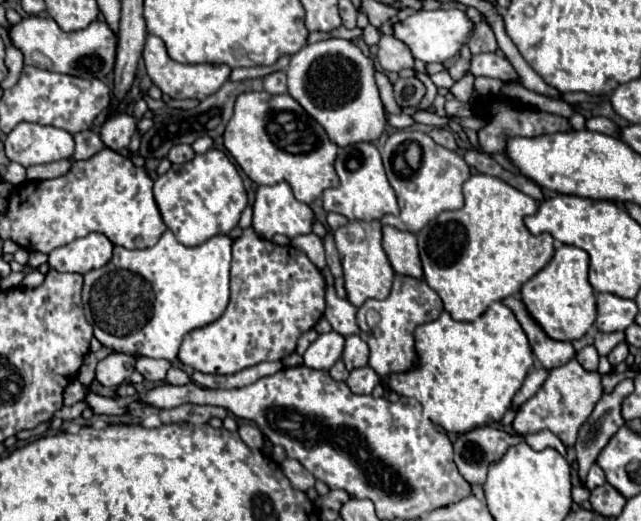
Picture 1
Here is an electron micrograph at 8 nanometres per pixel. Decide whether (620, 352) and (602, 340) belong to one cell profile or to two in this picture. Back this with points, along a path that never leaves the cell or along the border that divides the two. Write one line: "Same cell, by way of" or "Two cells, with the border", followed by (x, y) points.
Two cells, with the border (607, 356), (617, 345), (619, 345), (619, 343), (626, 342)

